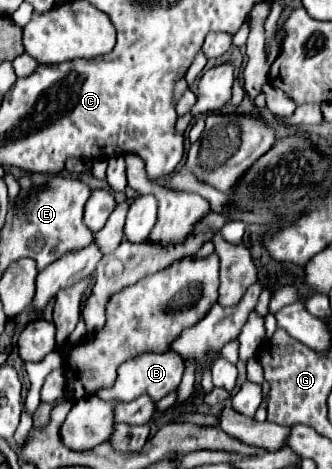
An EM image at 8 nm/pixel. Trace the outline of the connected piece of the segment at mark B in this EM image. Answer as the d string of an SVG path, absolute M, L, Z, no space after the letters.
M145 353L131 361L125 361L117 371L117 381L109 389L97 389L97 397L103 401L133 401L139 395L149 395L153 401L173 393L183 377L185 363L177 353Z

